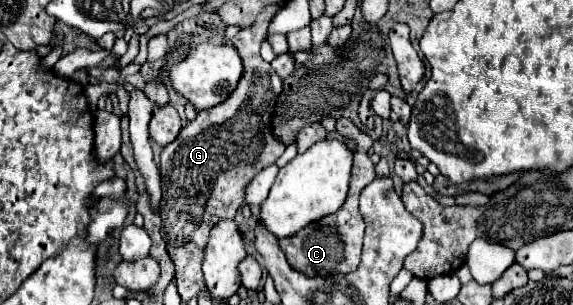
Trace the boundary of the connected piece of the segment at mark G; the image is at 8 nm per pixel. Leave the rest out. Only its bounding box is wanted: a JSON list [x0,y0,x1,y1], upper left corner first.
[160,16,286,289]

